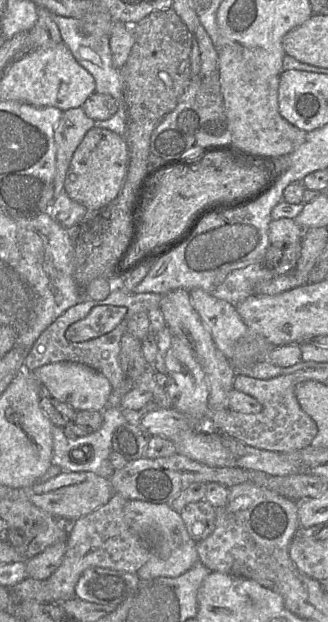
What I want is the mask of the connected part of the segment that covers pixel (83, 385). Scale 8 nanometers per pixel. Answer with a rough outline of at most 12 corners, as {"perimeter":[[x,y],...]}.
{"perimeter":[[51,363],[31,374],[75,411],[102,412],[113,391],[80,363]]}

